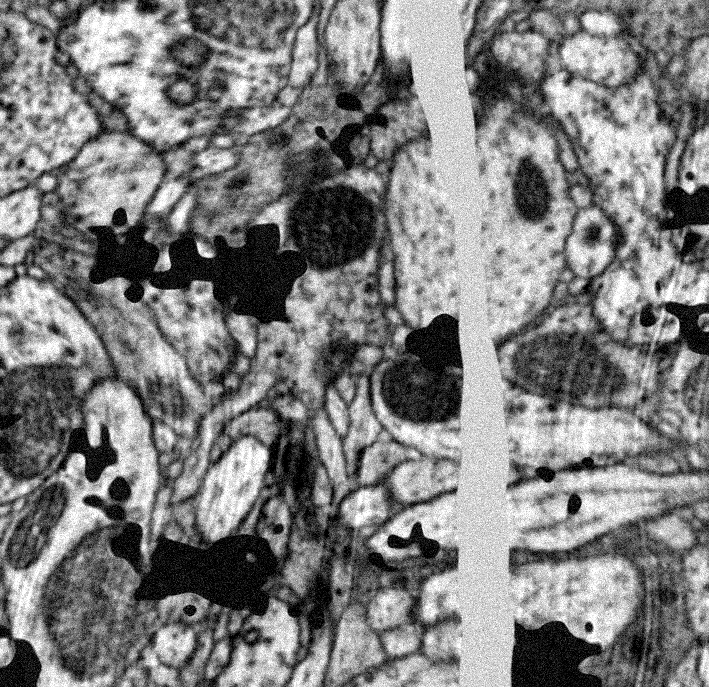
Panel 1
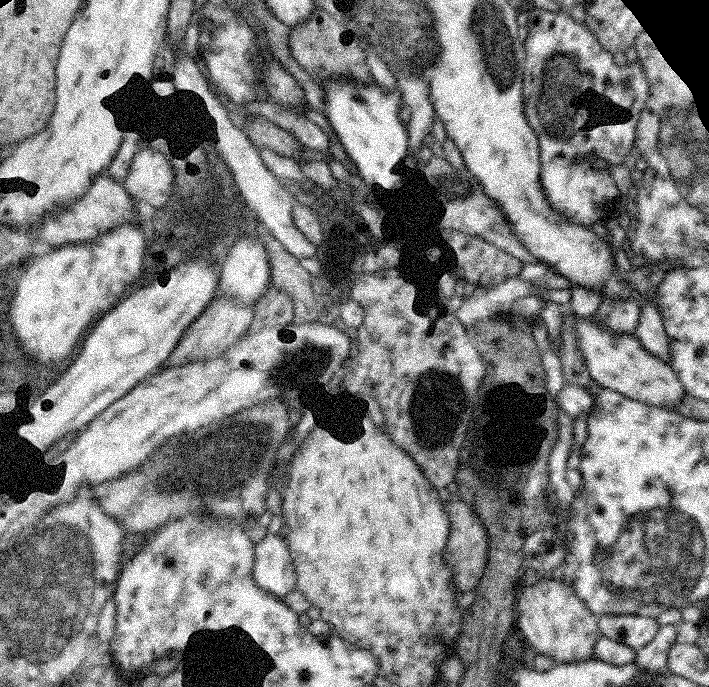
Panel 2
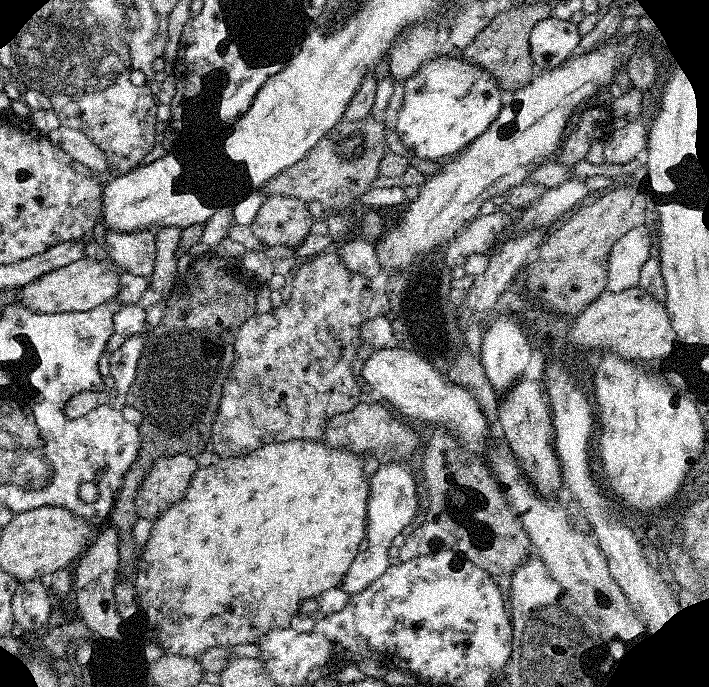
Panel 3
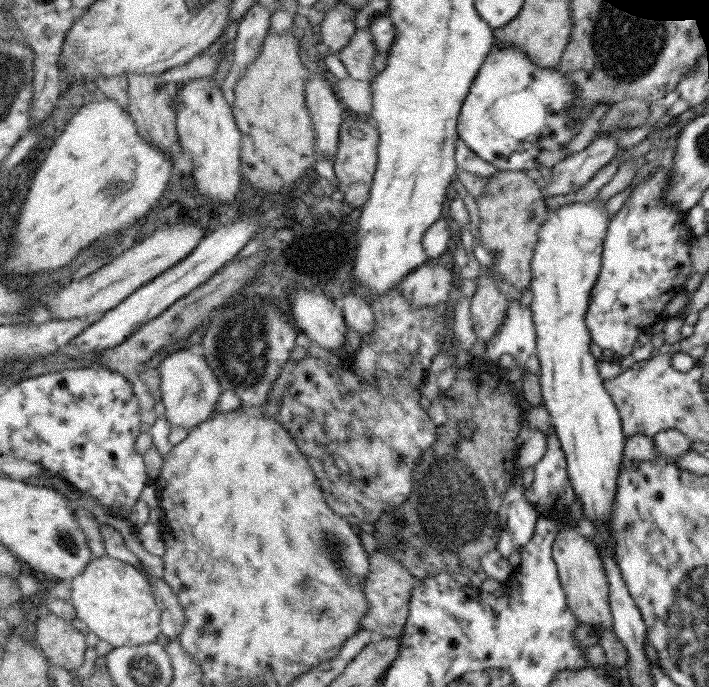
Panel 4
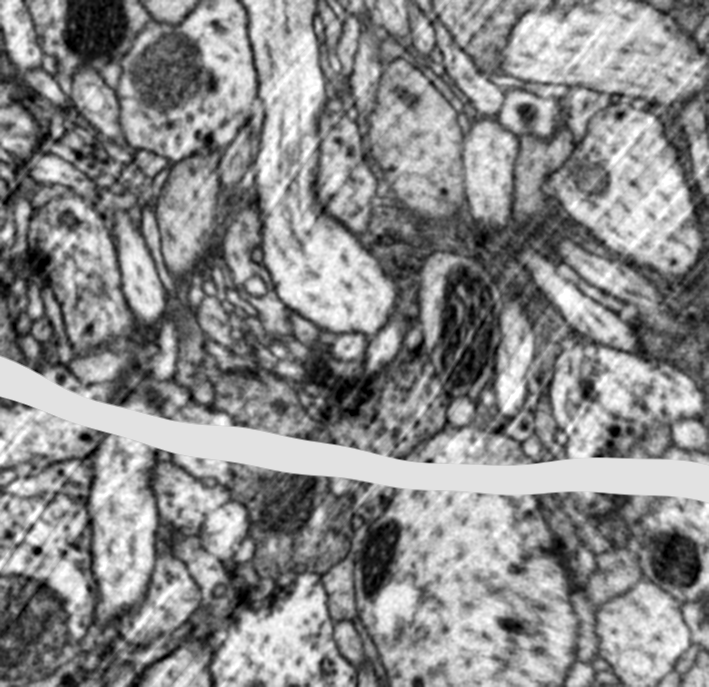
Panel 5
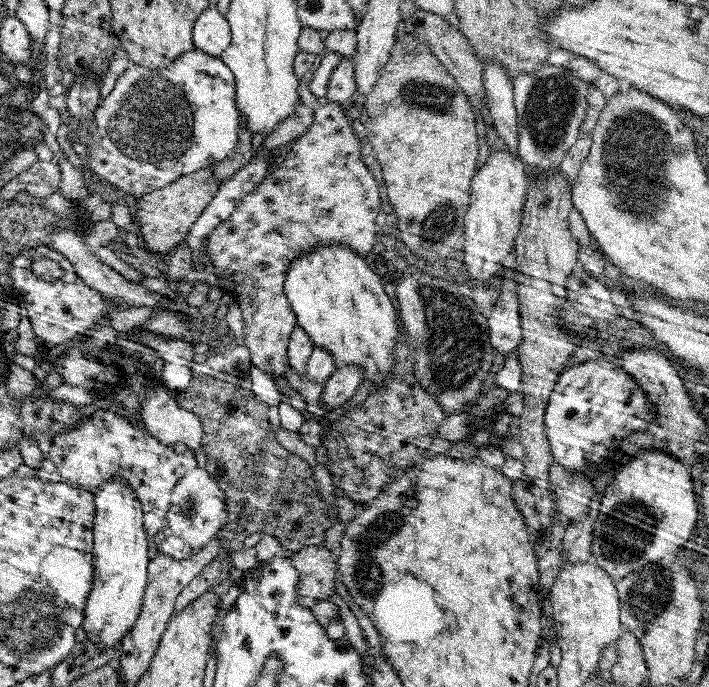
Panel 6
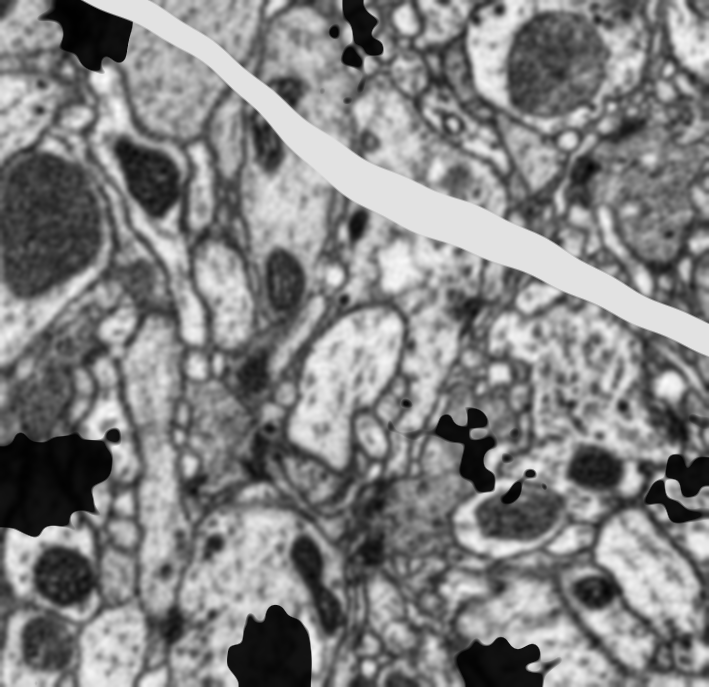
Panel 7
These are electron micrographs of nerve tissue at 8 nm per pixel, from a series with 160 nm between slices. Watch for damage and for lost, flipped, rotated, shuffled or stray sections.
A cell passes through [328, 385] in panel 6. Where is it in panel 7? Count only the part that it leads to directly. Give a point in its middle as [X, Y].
[370, 435]

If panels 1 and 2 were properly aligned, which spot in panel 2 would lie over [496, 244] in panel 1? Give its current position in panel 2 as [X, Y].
[346, 510]

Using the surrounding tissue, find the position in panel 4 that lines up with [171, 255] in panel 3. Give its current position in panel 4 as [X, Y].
[534, 446]

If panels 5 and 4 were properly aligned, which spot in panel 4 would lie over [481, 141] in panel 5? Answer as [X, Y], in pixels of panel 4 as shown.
[214, 137]

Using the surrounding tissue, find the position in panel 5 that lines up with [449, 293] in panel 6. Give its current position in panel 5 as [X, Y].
[464, 262]

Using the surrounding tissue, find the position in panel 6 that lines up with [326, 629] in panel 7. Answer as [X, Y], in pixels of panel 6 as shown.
[378, 599]

